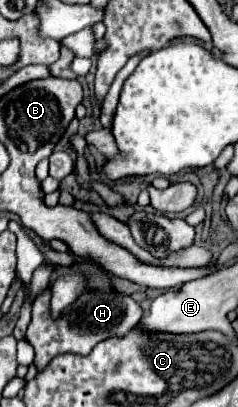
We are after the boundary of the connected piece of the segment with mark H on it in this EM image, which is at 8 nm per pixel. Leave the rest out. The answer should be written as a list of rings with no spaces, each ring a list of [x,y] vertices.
[[[86,290],[78,300],[68,306],[62,316],[54,318],[50,316],[50,296],[40,294],[32,304],[32,320],[26,330],[26,340],[34,348],[34,366],[38,372],[42,372],[50,360],[58,354],[78,354],[88,356],[90,350],[94,350],[96,344],[108,338],[122,338],[130,332],[130,328],[136,328],[136,324],[142,318],[142,308],[138,302],[134,302],[124,292],[104,292],[104,290]]]

